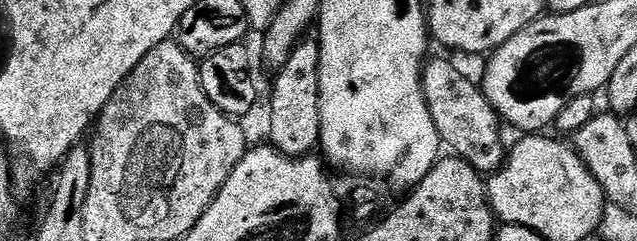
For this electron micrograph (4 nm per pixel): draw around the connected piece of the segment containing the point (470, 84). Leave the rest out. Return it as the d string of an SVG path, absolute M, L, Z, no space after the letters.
M431 58L424 66L424 94L427 95L427 103L431 107L431 117L434 119L435 125L438 127L438 131L440 133L441 140L448 146L448 144L453 148L451 149L464 163L472 168L475 172L478 172L482 175L489 175L488 173L496 173L498 172L506 163L508 163L508 141L506 145L506 137L504 135L504 123L497 114L497 112L493 109L491 103L488 101L487 97L481 91L479 84L474 80L474 82L468 79L454 64L450 63L446 59L434 59Z

